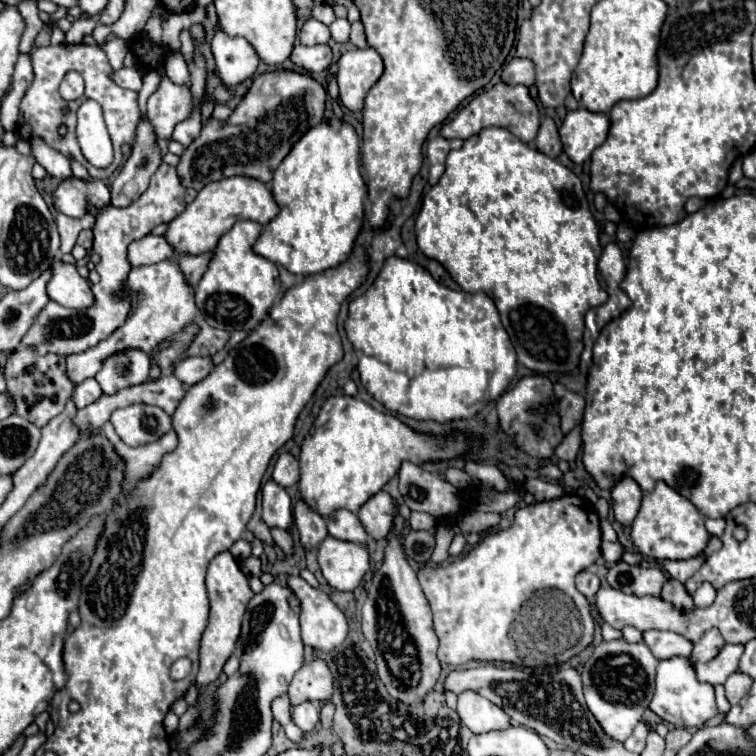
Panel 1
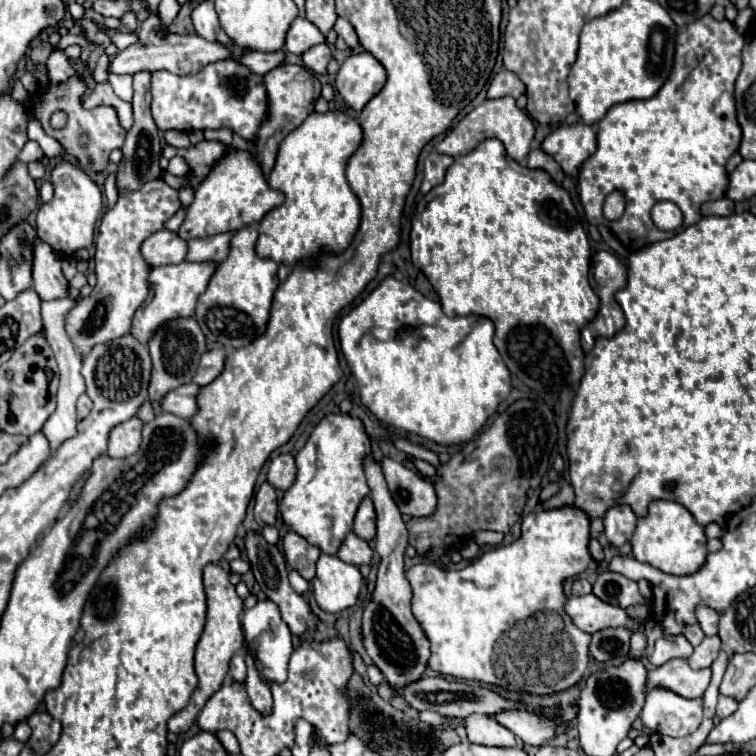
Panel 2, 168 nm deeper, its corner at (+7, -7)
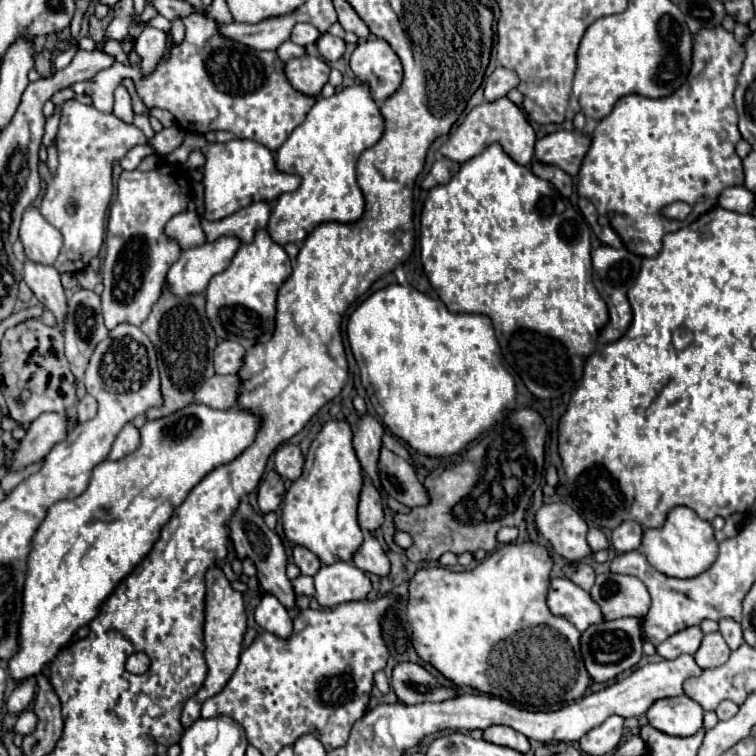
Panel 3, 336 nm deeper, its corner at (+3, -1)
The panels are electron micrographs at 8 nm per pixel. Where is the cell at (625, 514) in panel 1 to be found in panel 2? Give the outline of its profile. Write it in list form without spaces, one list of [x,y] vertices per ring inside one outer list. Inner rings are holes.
[[[621,505],[621,507],[609,509],[605,515],[607,541],[615,547],[621,547],[623,543],[627,543],[631,539],[635,525],[637,525],[637,517],[633,515],[633,511],[629,507]]]

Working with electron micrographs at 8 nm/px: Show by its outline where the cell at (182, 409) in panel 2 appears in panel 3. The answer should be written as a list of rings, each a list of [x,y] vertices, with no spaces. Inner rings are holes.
[[[213,375],[209,381],[197,387],[193,403],[201,403],[211,409],[231,409],[237,401],[237,385],[237,375]]]

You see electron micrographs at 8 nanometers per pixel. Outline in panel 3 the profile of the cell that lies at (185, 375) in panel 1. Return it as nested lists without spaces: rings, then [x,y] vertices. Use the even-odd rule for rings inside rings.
[[[221,341],[215,347],[215,353],[213,353],[215,373],[217,375],[237,373],[241,369],[243,355],[245,355],[245,349],[239,343],[235,343],[235,341]]]

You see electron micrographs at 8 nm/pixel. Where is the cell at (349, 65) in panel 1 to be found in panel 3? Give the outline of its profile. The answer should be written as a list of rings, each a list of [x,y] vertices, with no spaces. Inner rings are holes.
[[[383,39],[361,41],[353,51],[349,65],[357,83],[367,85],[377,103],[383,103],[401,85],[401,61]]]

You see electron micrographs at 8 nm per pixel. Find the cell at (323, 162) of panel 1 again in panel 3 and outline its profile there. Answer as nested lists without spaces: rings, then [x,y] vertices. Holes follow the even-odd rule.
[[[351,85],[351,87],[335,93],[329,99],[319,97],[317,103],[307,113],[305,121],[299,127],[295,127],[295,131],[289,135],[289,139],[279,147],[279,161],[275,161],[277,169],[281,173],[291,173],[291,175],[301,177],[301,185],[297,191],[285,193],[275,201],[275,207],[271,211],[269,225],[267,225],[267,231],[273,237],[273,241],[277,241],[279,245],[287,245],[287,243],[301,245],[305,241],[305,237],[321,223],[329,223],[329,221],[355,223],[355,221],[359,221],[365,211],[365,199],[363,199],[363,193],[355,179],[355,163],[357,163],[357,157],[367,147],[375,145],[381,135],[383,135],[383,117],[379,113],[377,103],[371,99],[367,85]]]

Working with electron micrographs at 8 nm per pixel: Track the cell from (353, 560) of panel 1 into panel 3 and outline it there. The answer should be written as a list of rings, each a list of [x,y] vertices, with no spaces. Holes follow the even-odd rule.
[[[351,561],[321,565],[315,575],[315,599],[321,607],[337,607],[349,601],[363,601],[371,591],[369,577]]]

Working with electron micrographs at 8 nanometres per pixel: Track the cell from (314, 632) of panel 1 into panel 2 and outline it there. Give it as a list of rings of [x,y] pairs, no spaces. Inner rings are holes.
[[[247,531],[245,533],[245,553],[247,553],[247,561],[251,565],[251,571],[255,575],[255,581],[259,583],[261,591],[279,607],[281,611],[281,617],[283,621],[289,625],[291,633],[293,635],[299,635],[303,637],[309,629],[313,629],[319,619],[313,615],[311,607],[307,605],[307,601],[293,591],[293,587],[289,585],[289,579],[287,579],[287,569],[285,569],[285,557],[281,555],[281,551],[277,549],[277,545],[269,545],[261,533],[257,531]]]

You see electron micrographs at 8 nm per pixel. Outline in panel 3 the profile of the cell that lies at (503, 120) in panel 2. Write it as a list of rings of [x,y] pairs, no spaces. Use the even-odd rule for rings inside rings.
[[[501,97],[497,101],[491,101],[491,103],[481,103],[477,107],[473,107],[465,121],[457,127],[455,133],[449,135],[449,139],[441,145],[441,155],[457,161],[457,163],[463,163],[471,157],[475,157],[477,153],[481,153],[487,145],[491,145],[493,141],[497,141],[499,145],[503,145],[505,153],[521,163],[521,165],[527,165],[531,163],[533,159],[533,147],[535,147],[535,131],[531,127],[531,123],[527,121],[525,113],[509,99],[509,97]]]

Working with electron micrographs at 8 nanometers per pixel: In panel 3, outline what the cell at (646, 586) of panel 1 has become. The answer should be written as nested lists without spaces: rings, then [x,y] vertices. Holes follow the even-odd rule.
[[[601,573],[589,593],[601,605],[607,621],[619,617],[645,617],[649,611],[649,593],[645,585],[631,575]]]

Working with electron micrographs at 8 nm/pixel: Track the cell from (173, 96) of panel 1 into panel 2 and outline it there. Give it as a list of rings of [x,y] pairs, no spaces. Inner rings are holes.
[[[235,59],[215,61],[197,75],[173,75],[169,71],[155,71],[151,81],[151,113],[161,131],[195,131],[195,129],[231,129],[247,141],[255,141],[259,127],[269,113],[269,99],[263,85],[263,75],[249,71]]]

